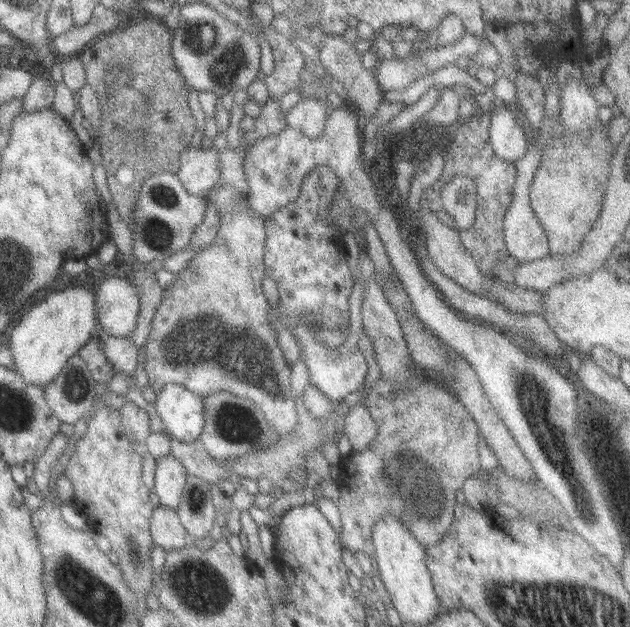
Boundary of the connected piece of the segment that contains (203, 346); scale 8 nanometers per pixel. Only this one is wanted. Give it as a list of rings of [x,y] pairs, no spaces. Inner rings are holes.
[[[230,187],[214,188],[206,192],[205,198],[207,203],[214,204],[219,210],[216,237],[212,244],[200,248],[176,273],[176,281],[162,291],[143,344],[147,387],[158,394],[163,386],[174,384],[200,398],[223,391],[249,400],[258,407],[277,436],[286,437],[299,420],[290,393],[289,367],[266,321],[269,304],[260,288],[260,281],[265,276],[263,218],[249,207],[244,195]]]

